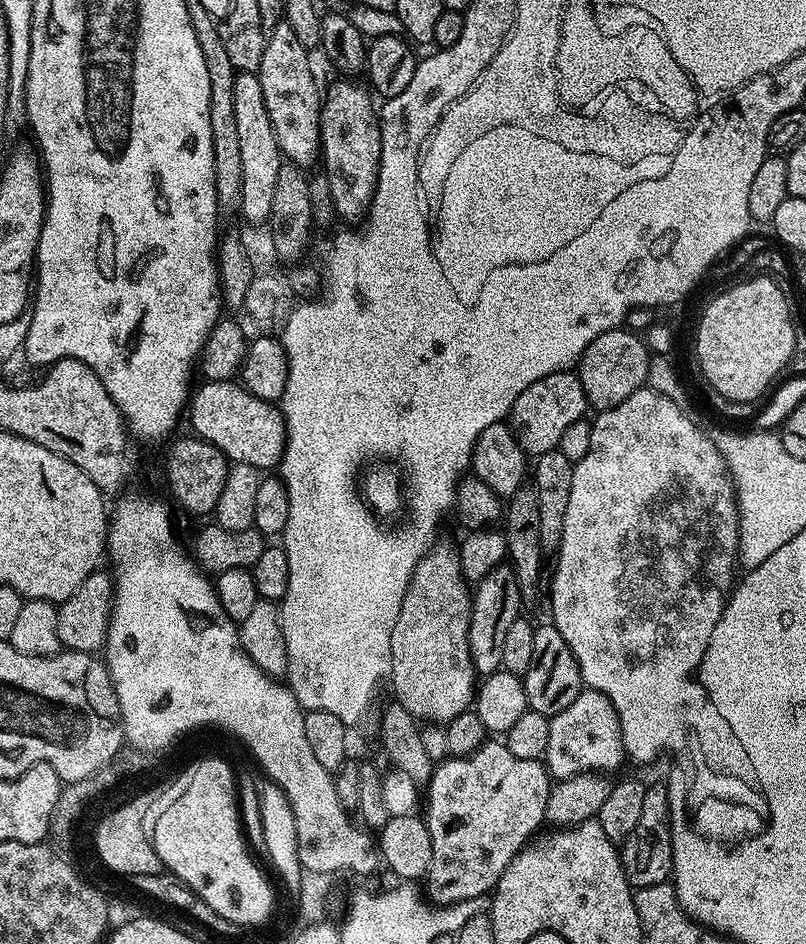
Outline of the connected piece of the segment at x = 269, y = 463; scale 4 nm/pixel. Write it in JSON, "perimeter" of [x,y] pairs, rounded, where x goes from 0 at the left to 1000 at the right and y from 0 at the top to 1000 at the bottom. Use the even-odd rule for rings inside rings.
{"perimeter":[[[261,403],[249,408],[236,419],[237,457],[275,477],[288,492],[309,492],[320,498],[341,497],[352,484],[352,465],[357,463],[346,431],[310,417],[288,403]]]}

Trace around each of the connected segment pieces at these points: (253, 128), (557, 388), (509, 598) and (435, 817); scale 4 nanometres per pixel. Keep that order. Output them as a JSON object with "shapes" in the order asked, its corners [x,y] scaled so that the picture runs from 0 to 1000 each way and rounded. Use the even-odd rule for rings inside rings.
{"shapes":[[[[299,76],[289,87],[289,104],[292,128],[295,129],[297,158],[300,161],[300,197],[297,224],[303,224],[303,229],[313,237],[325,238],[336,228],[340,199],[345,188],[346,176],[350,171],[345,146],[340,146],[340,133],[335,133],[335,121],[330,121],[330,108],[325,104],[323,82],[318,76]]],[[[701,392],[653,409],[653,413],[643,417],[638,430],[630,435],[628,448],[651,481],[664,485],[679,479],[691,478],[697,460],[712,447],[726,444],[730,435],[730,423],[722,413],[722,405],[716,400],[713,393]]],[[[629,596],[619,597],[603,612],[589,620],[586,632],[586,649],[581,656],[581,679],[583,680],[583,697],[592,713],[597,717],[622,711],[623,679],[628,676],[628,667],[633,667],[633,659],[646,651],[645,626],[634,601]]],[[[610,782],[587,794],[582,801],[551,803],[547,809],[545,806],[536,815],[529,838],[531,838],[529,872],[533,893],[537,896],[536,916],[529,927],[532,949],[530,952],[537,959],[555,960],[589,949],[600,949],[615,940],[623,922],[646,898],[656,893],[658,888],[666,885],[665,876],[676,872],[682,823],[679,813],[671,806],[638,803],[638,799],[633,799],[625,787]]]]}

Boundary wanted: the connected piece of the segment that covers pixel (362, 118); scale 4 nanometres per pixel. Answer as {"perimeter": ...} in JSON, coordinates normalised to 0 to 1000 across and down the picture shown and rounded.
{"perimeter":[[[417,83],[401,99],[397,112],[397,165],[402,169],[402,191],[412,207],[412,216],[422,229],[445,234],[462,216],[467,203],[474,142],[464,102],[450,88],[440,89],[437,83]]]}

